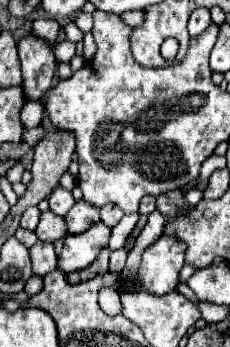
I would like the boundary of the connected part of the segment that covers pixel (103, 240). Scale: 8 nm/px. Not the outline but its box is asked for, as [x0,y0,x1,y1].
[58,222,112,274]

